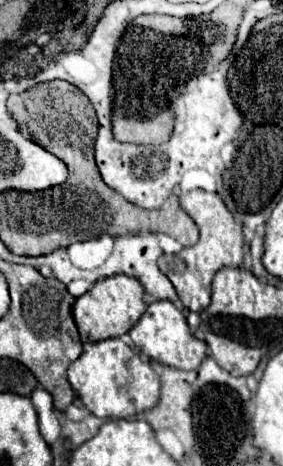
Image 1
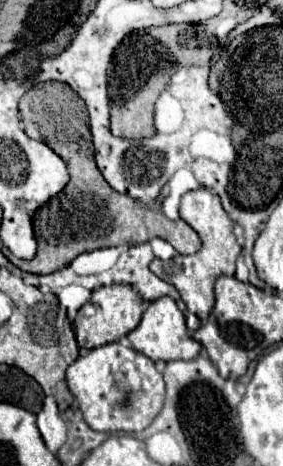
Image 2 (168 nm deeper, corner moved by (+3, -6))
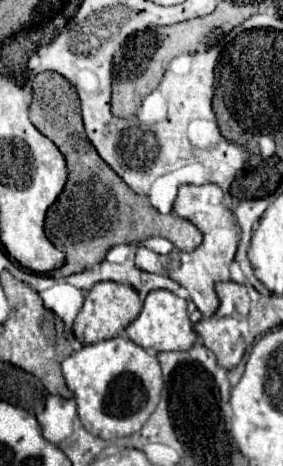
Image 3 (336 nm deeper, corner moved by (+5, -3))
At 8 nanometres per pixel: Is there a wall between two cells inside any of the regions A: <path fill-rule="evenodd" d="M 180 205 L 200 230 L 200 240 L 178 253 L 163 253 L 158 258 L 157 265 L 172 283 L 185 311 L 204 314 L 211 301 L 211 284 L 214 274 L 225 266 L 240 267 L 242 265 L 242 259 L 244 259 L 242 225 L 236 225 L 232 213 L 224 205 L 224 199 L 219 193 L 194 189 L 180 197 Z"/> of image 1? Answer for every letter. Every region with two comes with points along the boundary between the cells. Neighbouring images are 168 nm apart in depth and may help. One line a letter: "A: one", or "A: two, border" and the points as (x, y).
A: one

